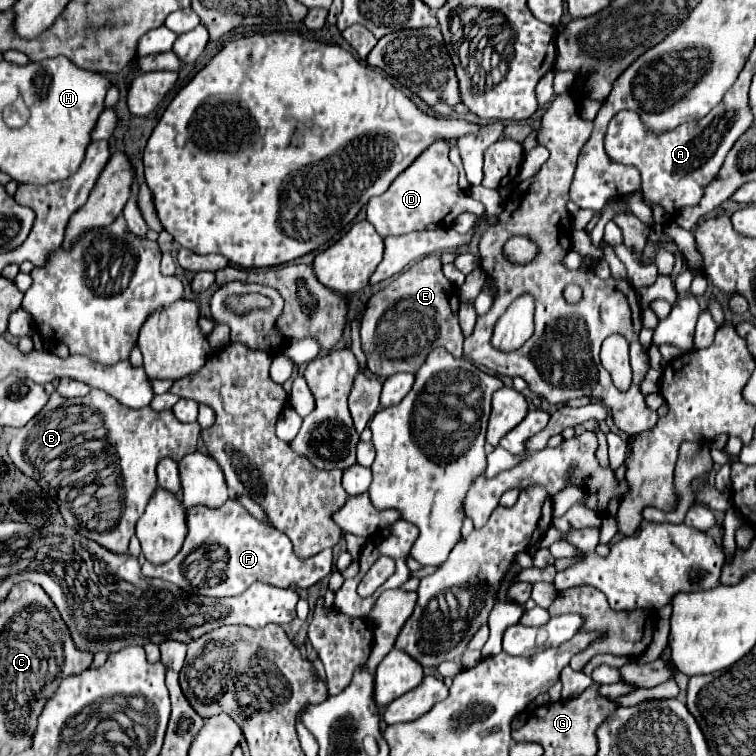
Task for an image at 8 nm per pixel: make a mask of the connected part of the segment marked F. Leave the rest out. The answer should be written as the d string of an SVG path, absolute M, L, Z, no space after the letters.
M228 499L222 507L210 509L210 507L192 507L188 509L188 537L184 541L184 547L180 549L180 553L162 563L162 565L154 565L146 561L141 566L146 577L160 577L164 581L168 581L168 573L172 575L172 583L176 583L178 587L190 587L190 583L186 583L186 575L182 575L182 567L178 567L178 563L182 563L184 553L196 551L198 547L208 547L208 545L222 545L226 547L228 553L228 563L226 563L226 579L222 583L218 583L218 587L210 587L210 591L206 591L206 595L210 597L232 597L232 595L240 595L244 593L254 581L262 581L280 589L288 589L288 587L298 587L298 589L308 589L314 583L318 583L322 577L328 576L334 565L334 557L332 549L325 549L312 557L298 557L294 555L292 547L286 547L286 535L274 527L268 527L266 523L260 523L258 519L254 519L238 501Z

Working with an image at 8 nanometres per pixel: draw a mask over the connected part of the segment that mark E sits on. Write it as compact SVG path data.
M428 255L408 267L386 289L372 295L360 321L360 341L368 369L378 377L406 371L416 373L426 355L438 347L454 357L462 357L464 335L458 325L460 291L444 273L440 255Z

